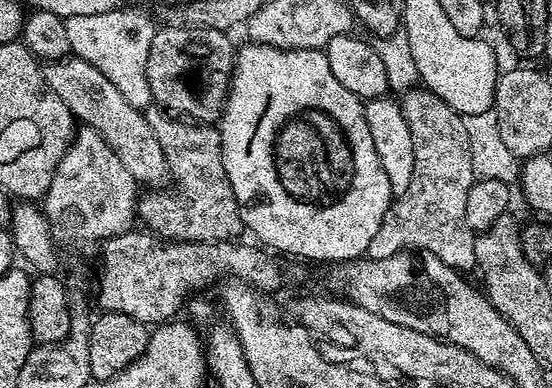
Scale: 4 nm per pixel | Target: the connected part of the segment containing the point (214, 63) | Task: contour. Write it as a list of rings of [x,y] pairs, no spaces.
[[[164,26],[158,27],[153,33],[151,42],[151,54],[147,54],[147,82],[151,82],[151,94],[153,95],[153,104],[156,107],[165,109],[166,112],[178,117],[188,118],[190,121],[198,124],[213,124],[220,121],[221,113],[225,111],[225,99],[229,97],[229,81],[233,79],[233,66],[235,57],[233,57],[233,44],[228,40],[226,33],[219,28],[187,28],[184,26]]]

